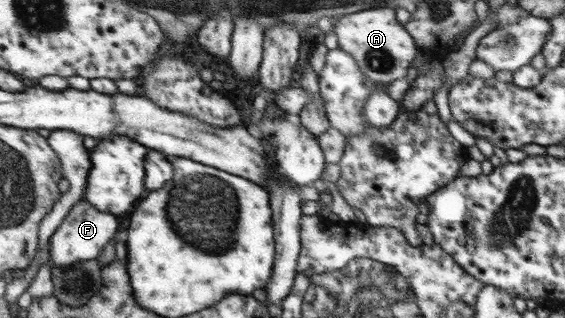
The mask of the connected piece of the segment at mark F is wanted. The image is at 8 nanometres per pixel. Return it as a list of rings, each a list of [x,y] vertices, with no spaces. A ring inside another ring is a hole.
[[[86,198],[72,206],[68,217],[50,239],[51,267],[74,266],[78,262],[99,259],[106,245],[117,234],[119,225],[124,221],[122,217],[113,213],[100,211],[93,203],[87,202]]]

